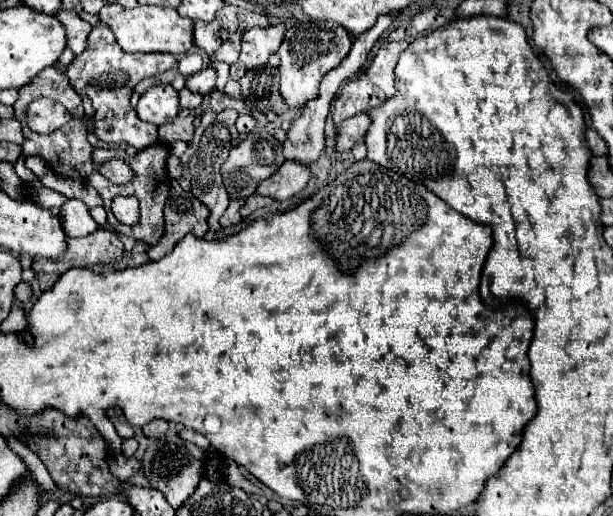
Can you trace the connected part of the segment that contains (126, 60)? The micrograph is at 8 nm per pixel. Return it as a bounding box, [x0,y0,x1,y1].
[67,23,177,151]

